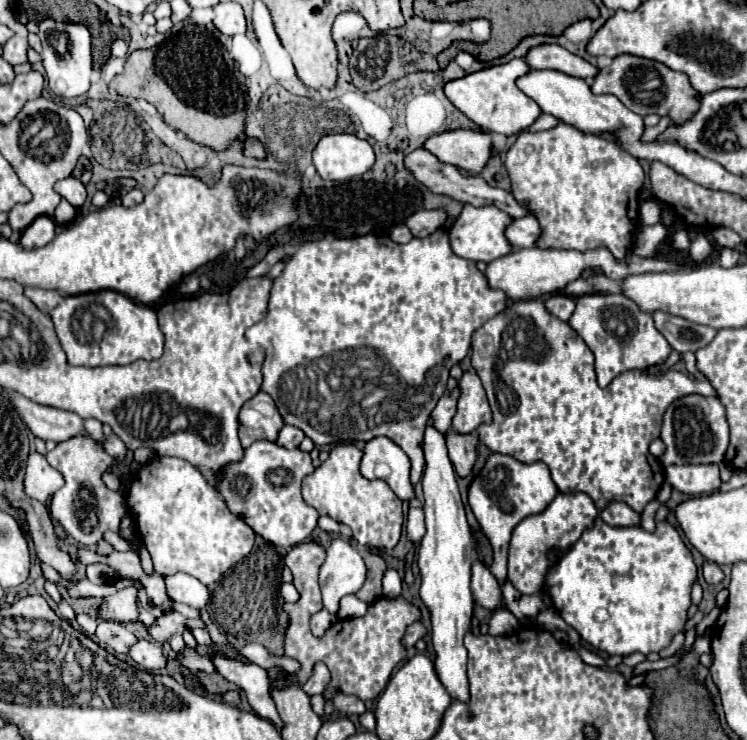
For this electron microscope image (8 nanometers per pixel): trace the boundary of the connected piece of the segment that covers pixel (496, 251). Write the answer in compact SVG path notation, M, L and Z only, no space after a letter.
M466 204L460 212L460 216L456 218L456 222L450 228L450 246L454 250L454 254L472 260L472 262L492 262L500 256L506 256L508 252L512 252L512 246L508 244L508 240L504 238L504 228L512 222L512 218L494 208L494 206L482 206L482 208L474 208L470 204Z

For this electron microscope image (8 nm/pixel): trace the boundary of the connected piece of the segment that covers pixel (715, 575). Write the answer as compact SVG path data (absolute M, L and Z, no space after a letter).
M704 562L702 564L702 576L708 584L720 584L724 580L724 574L722 574L720 566L714 564L714 562Z

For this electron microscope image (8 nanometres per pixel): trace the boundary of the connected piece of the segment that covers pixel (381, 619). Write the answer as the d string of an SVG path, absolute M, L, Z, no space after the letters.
M302 542L294 546L286 556L284 564L292 570L292 584L300 592L298 602L286 602L282 610L288 614L288 626L284 634L284 656L294 658L300 662L300 670L294 674L284 674L274 680L276 688L284 688L288 680L296 680L296 684L304 684L308 676L312 676L312 668L316 662L324 662L330 670L330 682L328 688L324 688L322 696L328 700L334 698L336 692L342 694L354 694L360 700L376 700L380 692L386 688L388 678L394 670L394 666L404 660L406 648L402 644L404 632L410 624L418 622L422 618L420 610L410 604L404 596L396 596L396 600L384 600L378 598L370 604L368 612L360 618L346 618L336 620L324 636L314 636L310 632L310 616L322 610L322 598L320 598L320 586L318 586L318 570L324 562L326 550L318 542Z

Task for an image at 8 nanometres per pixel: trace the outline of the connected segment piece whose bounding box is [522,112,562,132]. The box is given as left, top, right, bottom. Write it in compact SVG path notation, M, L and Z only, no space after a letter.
M540 114L538 116L538 120L532 124L532 126L528 126L528 128L524 128L522 132L526 132L526 130L530 130L530 132L542 132L542 130L550 130L550 128L554 128L554 126L558 126L558 124L562 124L556 116L548 116L548 114Z

